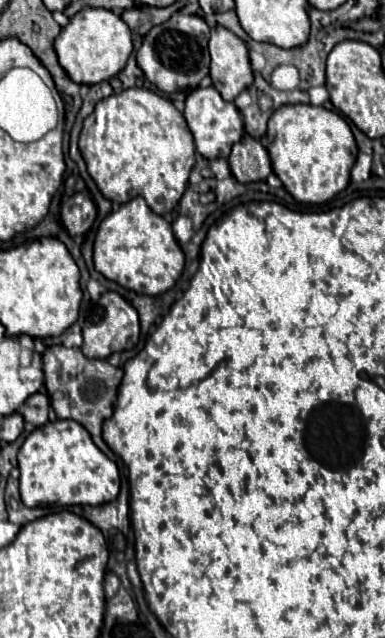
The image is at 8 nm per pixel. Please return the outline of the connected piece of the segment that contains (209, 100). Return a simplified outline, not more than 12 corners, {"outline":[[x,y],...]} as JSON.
{"outline":[[215,87],[187,95],[183,115],[205,159],[227,159],[245,133]]}

